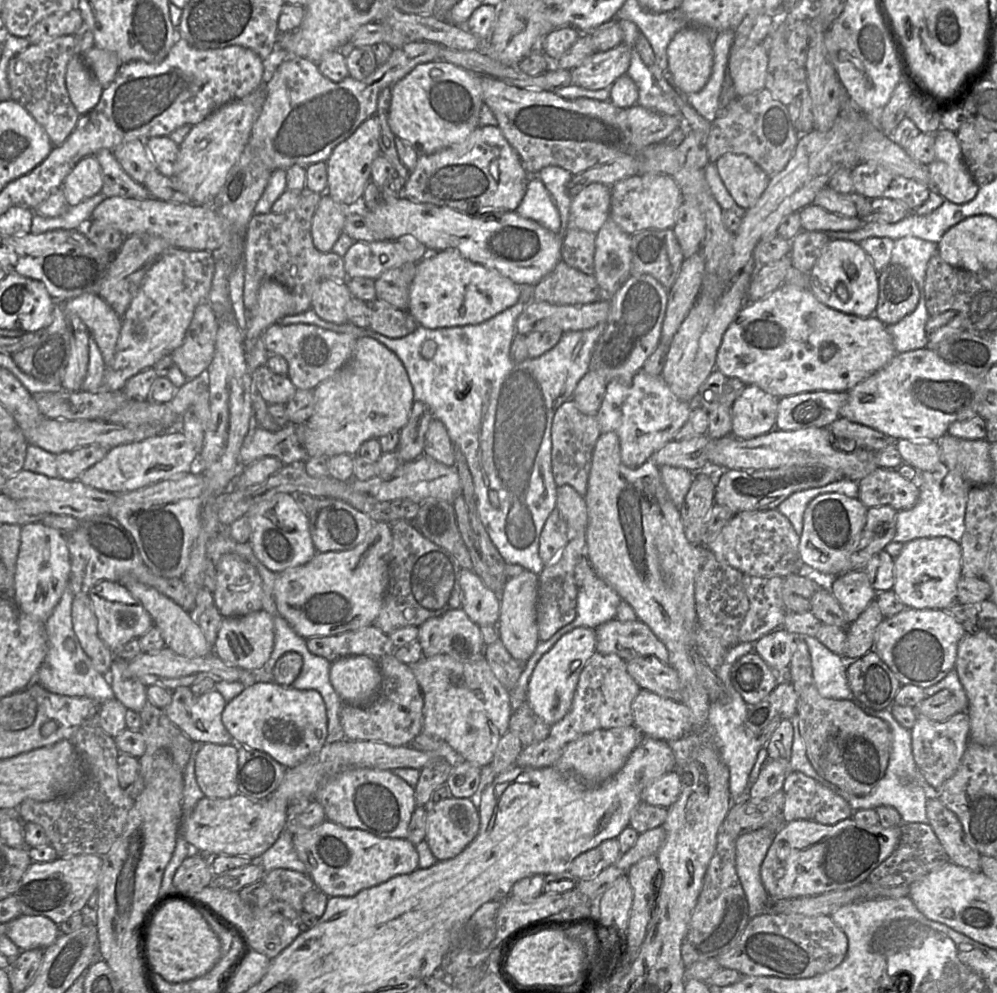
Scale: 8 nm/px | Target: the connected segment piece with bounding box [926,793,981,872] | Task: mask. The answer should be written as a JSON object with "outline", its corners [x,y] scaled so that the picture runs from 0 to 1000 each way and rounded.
{"outline":[[[935,799],[931,804],[929,818],[931,829],[952,866],[974,877],[984,877],[983,860],[972,851],[962,825],[944,808],[940,799]]]}

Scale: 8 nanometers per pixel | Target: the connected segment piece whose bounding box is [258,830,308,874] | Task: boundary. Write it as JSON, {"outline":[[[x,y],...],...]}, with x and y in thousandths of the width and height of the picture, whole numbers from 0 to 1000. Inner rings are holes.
{"outline":[[[288,836],[282,838],[276,849],[262,861],[259,868],[266,878],[282,874],[309,880],[307,871],[296,856],[294,841]]]}

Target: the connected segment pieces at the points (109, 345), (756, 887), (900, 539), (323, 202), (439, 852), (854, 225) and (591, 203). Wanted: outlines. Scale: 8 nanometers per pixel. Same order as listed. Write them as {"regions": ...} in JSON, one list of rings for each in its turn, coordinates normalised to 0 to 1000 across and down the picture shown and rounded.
{"regions":[[[[82,296],[78,299],[74,299],[65,304],[56,304],[56,305],[64,305],[65,309],[75,315],[87,328],[89,335],[92,341],[97,345],[99,352],[102,356],[105,371],[108,370],[113,364],[116,346],[118,343],[118,338],[121,332],[121,320],[118,318],[117,314],[100,298],[96,296]]],[[[763,833],[741,842],[738,848],[738,877],[750,908],[752,925],[773,916],[775,911],[763,887],[763,871],[781,835]]],[[[919,474],[915,483],[922,492],[922,502],[912,514],[900,517],[897,546],[908,548],[920,542],[951,541],[963,548],[968,535],[968,513],[971,498],[948,495],[945,491],[945,475]]],[[[323,195],[316,212],[312,236],[316,249],[322,254],[331,254],[344,235],[349,210],[336,203],[329,195]]],[[[450,802],[427,813],[426,847],[433,860],[438,867],[457,863],[475,846],[480,837],[480,819],[473,805]]],[[[817,205],[801,212],[804,231],[808,233],[858,233],[866,228],[862,219],[838,216]]],[[[595,184],[575,198],[571,222],[582,232],[599,236],[612,213],[612,188]]]]}

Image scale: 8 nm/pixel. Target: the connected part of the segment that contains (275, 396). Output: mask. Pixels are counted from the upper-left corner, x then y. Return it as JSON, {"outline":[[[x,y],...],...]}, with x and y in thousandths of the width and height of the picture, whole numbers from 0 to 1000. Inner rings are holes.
{"outline":[[[263,368],[253,374],[255,392],[269,407],[287,407],[298,394],[289,378],[273,375],[269,368]]]}

